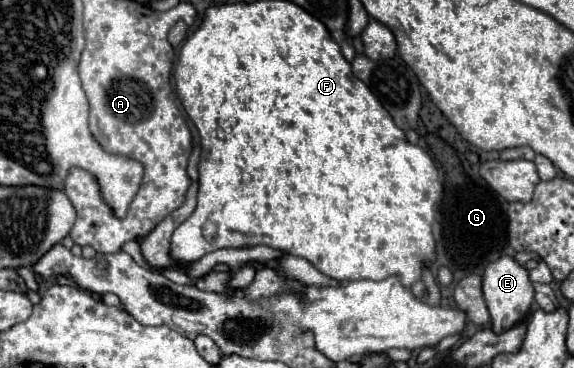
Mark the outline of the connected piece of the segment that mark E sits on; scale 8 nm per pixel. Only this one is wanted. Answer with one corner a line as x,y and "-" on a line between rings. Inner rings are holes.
502,255
496,261
486,265
484,275
482,275
482,291
484,291
484,299
492,317
492,329
496,333
502,333
510,329
512,325
516,325
518,321
526,319
534,303
534,287
528,277
528,271
510,255

